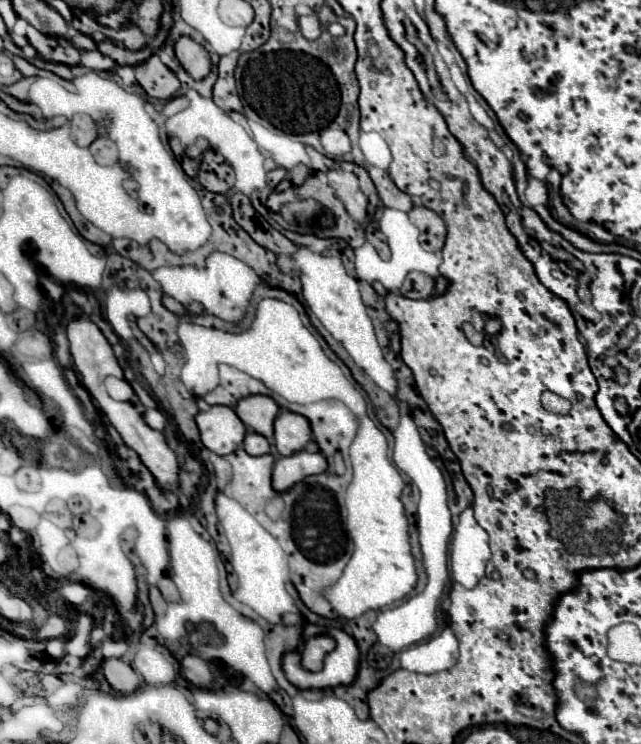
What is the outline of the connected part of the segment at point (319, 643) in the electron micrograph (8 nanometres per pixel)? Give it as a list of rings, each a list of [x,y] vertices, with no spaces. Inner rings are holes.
[[[315,635],[307,639],[301,651],[301,667],[307,671],[321,669],[325,655],[333,649],[335,649],[335,641],[329,635]]]

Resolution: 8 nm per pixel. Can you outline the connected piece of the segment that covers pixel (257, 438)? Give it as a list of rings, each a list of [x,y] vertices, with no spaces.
[[[249,431],[249,433],[245,435],[243,449],[245,449],[249,455],[257,457],[257,455],[265,455],[265,453],[269,453],[271,445],[269,445],[269,441],[267,441],[265,437],[261,437],[259,433],[253,433],[253,431]]]

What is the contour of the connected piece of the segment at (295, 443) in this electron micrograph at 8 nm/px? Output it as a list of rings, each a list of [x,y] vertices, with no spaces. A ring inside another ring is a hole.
[[[281,411],[275,421],[275,447],[281,457],[305,449],[311,439],[309,421],[291,411]]]

